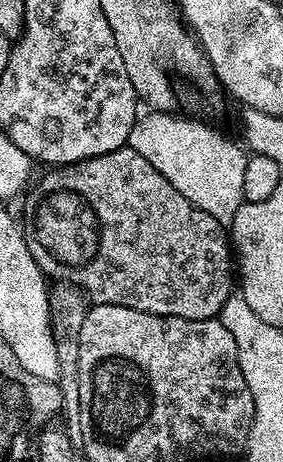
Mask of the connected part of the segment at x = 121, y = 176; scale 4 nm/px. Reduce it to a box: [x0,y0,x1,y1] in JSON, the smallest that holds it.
[22,145,234,319]

